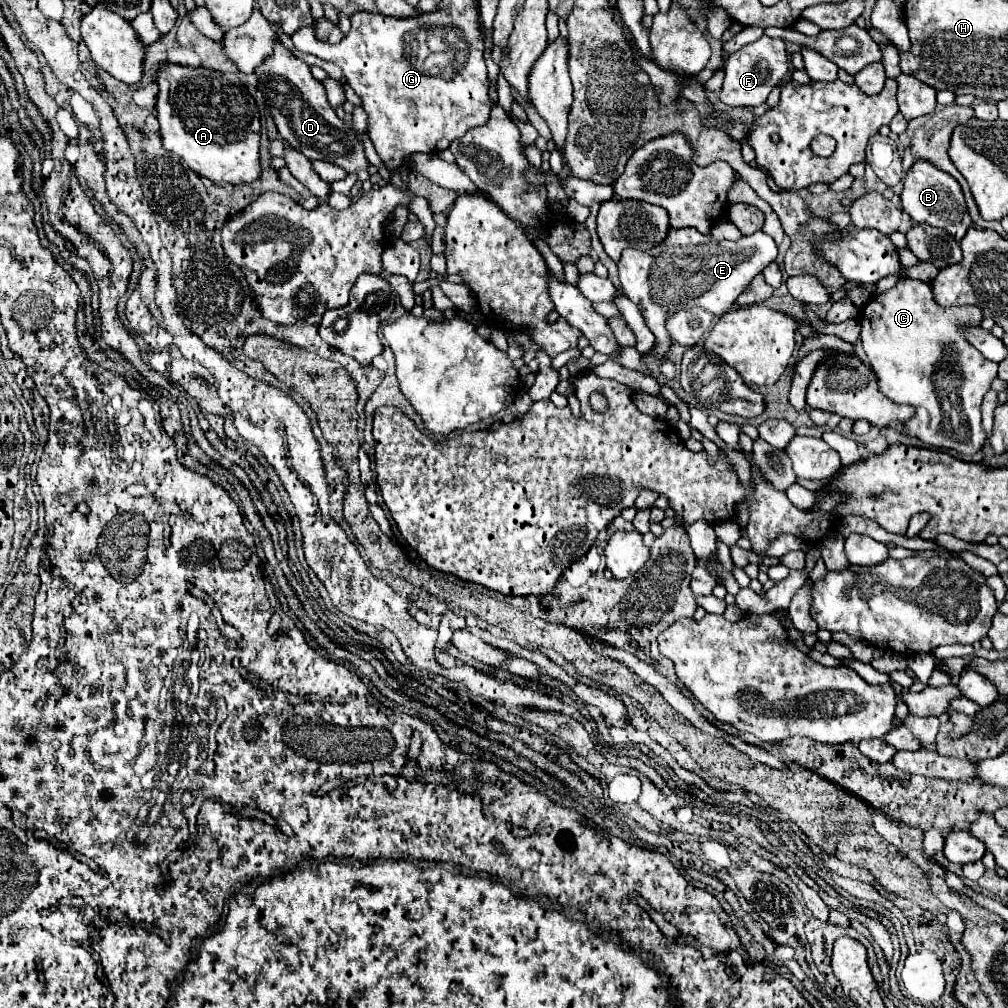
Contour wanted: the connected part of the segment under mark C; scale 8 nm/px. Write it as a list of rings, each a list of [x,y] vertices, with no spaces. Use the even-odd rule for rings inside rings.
[[[905,279],[885,293],[871,299],[861,313],[861,343],[869,357],[871,369],[879,379],[879,389],[885,397],[895,403],[911,405],[917,413],[903,423],[903,433],[917,437],[931,447],[953,449],[963,455],[975,455],[987,445],[987,433],[981,425],[981,401],[989,391],[991,381],[997,377],[997,365],[985,361],[981,353],[963,337],[963,327],[977,327],[983,319],[981,309],[963,307],[941,307],[933,299],[931,285]]]

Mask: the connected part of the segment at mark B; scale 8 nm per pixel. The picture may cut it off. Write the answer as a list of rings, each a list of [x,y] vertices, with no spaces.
[[[915,161],[913,167],[907,171],[905,185],[901,191],[901,209],[915,223],[929,223],[929,225],[935,225],[939,229],[945,229],[957,241],[961,241],[963,235],[967,233],[967,229],[973,225],[973,221],[967,213],[967,207],[965,207],[961,187],[957,185],[957,181],[951,175],[929,165],[927,161]]]

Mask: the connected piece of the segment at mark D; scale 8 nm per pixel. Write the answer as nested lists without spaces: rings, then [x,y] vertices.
[[[277,43],[275,53],[255,69],[255,75],[259,79],[257,87],[275,119],[277,131],[289,147],[297,149],[311,161],[327,161],[343,167],[347,173],[357,173],[359,181],[369,179],[371,163],[365,157],[365,149],[357,139],[357,133],[337,117],[335,109],[327,101],[323,83],[311,75],[307,63],[295,59]]]

